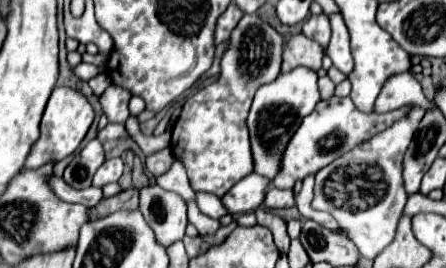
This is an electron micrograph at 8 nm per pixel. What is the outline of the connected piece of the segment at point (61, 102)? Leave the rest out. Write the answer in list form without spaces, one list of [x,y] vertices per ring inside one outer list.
[[[55,87],[51,97],[49,97],[49,103],[45,107],[45,113],[43,113],[41,137],[39,137],[37,145],[33,145],[33,151],[27,157],[24,168],[41,167],[47,161],[61,161],[67,155],[71,155],[81,145],[81,141],[83,141],[87,129],[91,127],[93,119],[95,119],[95,111],[83,93],[79,93],[71,87]]]

